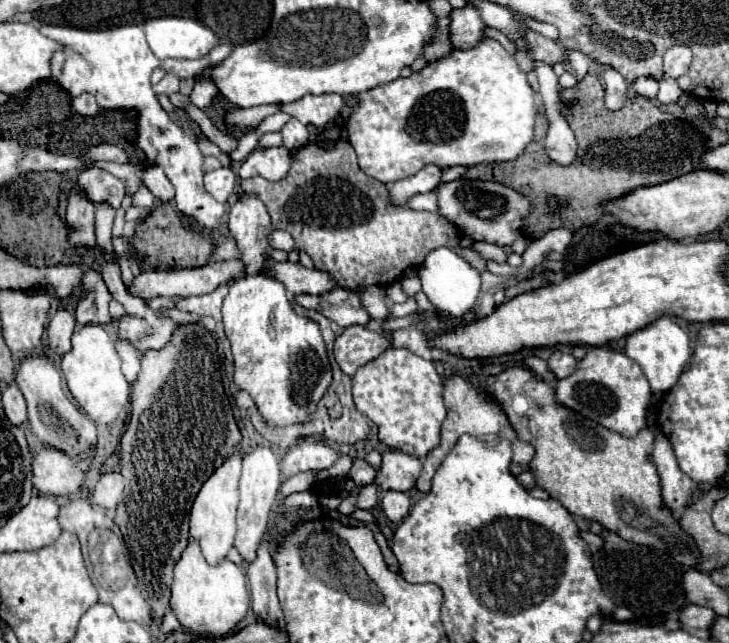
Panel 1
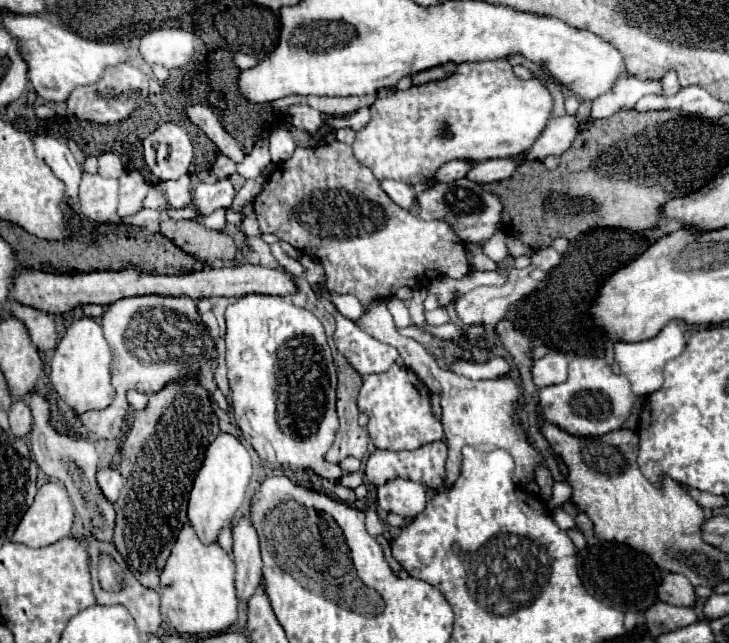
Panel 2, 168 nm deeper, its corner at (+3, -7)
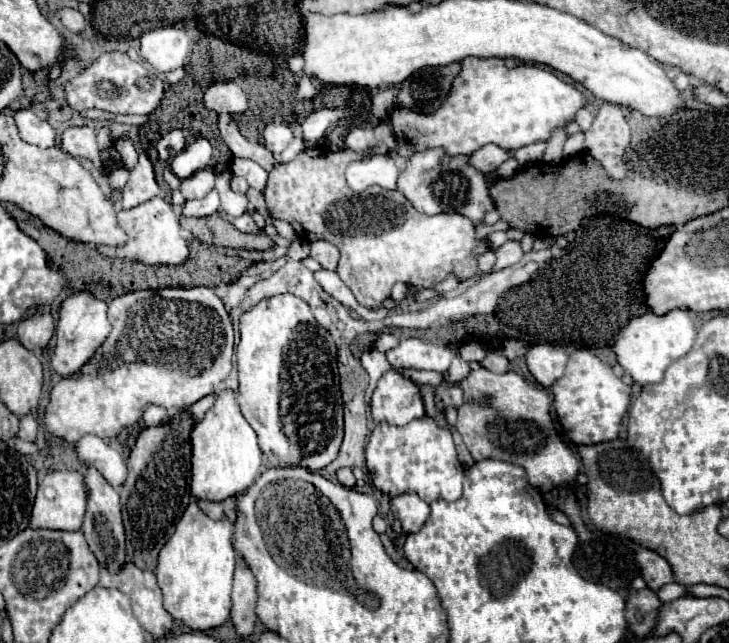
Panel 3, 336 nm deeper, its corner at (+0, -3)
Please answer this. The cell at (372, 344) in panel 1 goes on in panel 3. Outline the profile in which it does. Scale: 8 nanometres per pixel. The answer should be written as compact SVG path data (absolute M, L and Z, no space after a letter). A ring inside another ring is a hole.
M420 338L402 340L400 346L386 352L386 358L398 368L416 368L432 372L448 372L454 352L446 346L436 346Z

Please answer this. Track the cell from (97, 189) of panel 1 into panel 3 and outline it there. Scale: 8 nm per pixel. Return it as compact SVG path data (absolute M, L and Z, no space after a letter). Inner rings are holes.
M140 150L138 164L132 170L132 176L122 192L122 208L134 208L136 204L142 204L160 194L162 194L162 190L156 184L152 160L148 158L148 154L144 150Z

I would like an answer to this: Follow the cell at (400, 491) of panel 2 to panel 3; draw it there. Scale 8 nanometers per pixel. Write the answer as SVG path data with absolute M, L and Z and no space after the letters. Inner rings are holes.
M402 494L398 498L392 498L390 508L394 518L402 522L402 530L406 534L418 532L430 514L430 506L424 500L420 500L416 494Z

